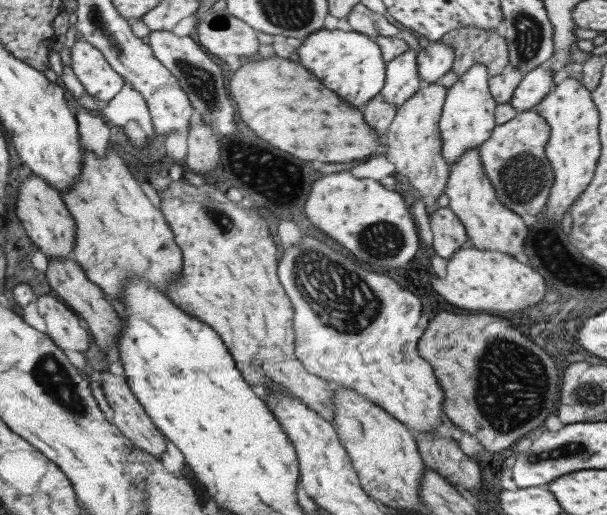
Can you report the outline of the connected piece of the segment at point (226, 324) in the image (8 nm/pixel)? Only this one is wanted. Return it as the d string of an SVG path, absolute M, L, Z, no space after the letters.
M185 179L170 182L167 189L161 192L160 212L163 214L174 238L174 243L181 253L181 271L171 282L167 296L170 301L184 312L197 316L201 322L213 329L225 347L243 380L253 389L260 392L267 386L276 385L287 390L300 399L309 409L317 412L325 421L333 420L333 399L331 384L309 373L295 357L295 335L293 335L293 309L288 297L283 293L282 285L275 273L275 255L277 249L267 233L265 221L249 209L243 209L239 203L233 203L217 189L215 183L203 183L198 187L185 183Z

